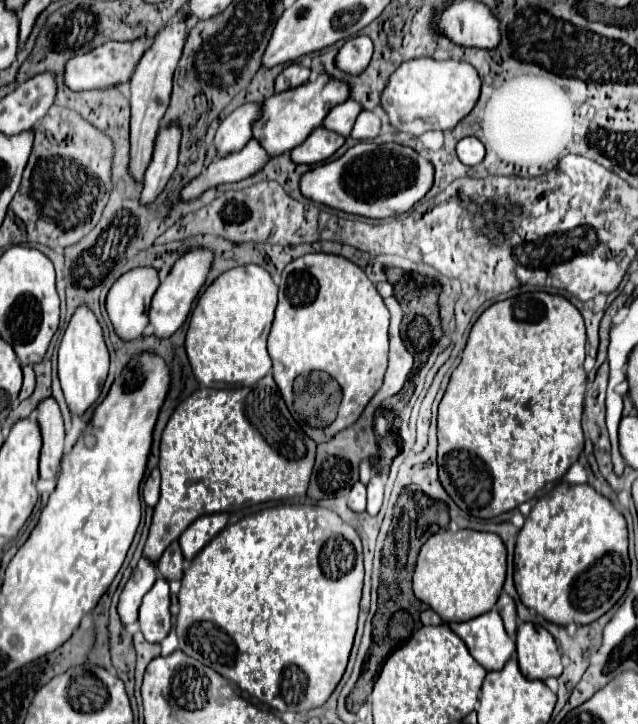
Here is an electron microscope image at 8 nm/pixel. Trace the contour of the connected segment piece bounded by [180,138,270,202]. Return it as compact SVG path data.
M252 138L242 150L230 152L222 158L216 158L206 168L204 174L198 174L196 178L192 178L182 188L180 200L190 202L190 200L196 200L208 188L214 188L214 186L220 186L226 182L246 180L246 178L254 176L256 172L260 172L268 160L270 160L270 156L266 154L266 150L258 144L258 140Z

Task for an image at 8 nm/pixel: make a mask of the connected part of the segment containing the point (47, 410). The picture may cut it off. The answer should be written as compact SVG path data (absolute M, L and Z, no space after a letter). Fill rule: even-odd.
M46 398L38 404L36 420L42 430L44 446L40 454L40 478L54 480L64 456L64 422L54 398Z

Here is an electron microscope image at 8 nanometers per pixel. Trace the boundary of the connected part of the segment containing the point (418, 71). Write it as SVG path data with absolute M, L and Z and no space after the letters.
M418 58L404 62L394 76L390 76L386 92L382 92L382 108L390 116L390 124L398 132L420 136L428 130L452 130L466 118L480 96L480 76L468 62Z

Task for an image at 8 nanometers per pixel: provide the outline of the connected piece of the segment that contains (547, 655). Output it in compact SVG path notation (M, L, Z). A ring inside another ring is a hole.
M520 624L518 626L518 640L516 640L516 654L520 672L532 680L546 680L550 676L558 678L562 674L560 652L552 634L536 624Z

